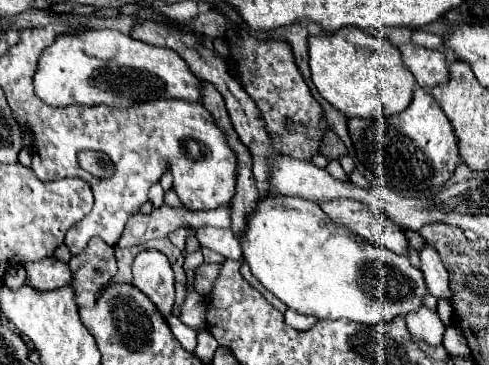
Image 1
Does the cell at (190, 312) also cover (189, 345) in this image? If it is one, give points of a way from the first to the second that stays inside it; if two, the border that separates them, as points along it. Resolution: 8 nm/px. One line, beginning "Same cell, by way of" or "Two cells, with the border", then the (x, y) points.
Two cells, with the border (180, 317), (180, 319), (187, 326), (197, 329), (198, 331)

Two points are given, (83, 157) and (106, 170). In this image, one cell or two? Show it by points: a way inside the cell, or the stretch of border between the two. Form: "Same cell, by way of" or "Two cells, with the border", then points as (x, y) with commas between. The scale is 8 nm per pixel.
Same cell, by way of (92, 169)

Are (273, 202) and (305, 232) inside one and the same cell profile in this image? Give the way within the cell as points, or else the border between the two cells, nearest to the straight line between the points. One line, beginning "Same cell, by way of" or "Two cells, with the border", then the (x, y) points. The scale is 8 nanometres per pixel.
Same cell, by way of (265, 211), (290, 235)

